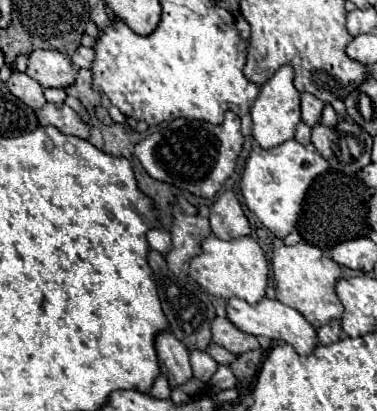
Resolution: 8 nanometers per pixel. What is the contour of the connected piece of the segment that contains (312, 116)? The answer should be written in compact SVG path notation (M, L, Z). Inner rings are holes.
M302 93L302 121L306 125L314 127L322 117L322 109L324 109L324 103L320 99L316 99L314 95Z

